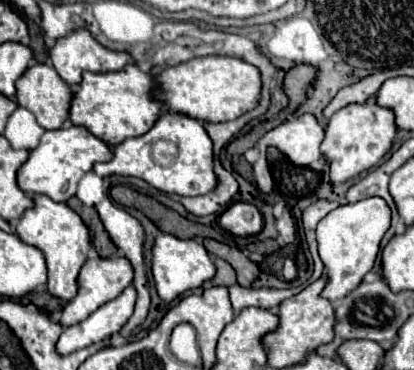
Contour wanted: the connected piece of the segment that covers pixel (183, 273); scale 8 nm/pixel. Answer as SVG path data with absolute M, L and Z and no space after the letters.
M160 233L156 237L152 249L152 275L156 283L156 291L164 303L174 301L188 289L200 287L204 281L210 281L216 275L216 267L206 251L206 247L196 239L178 239L168 233Z

